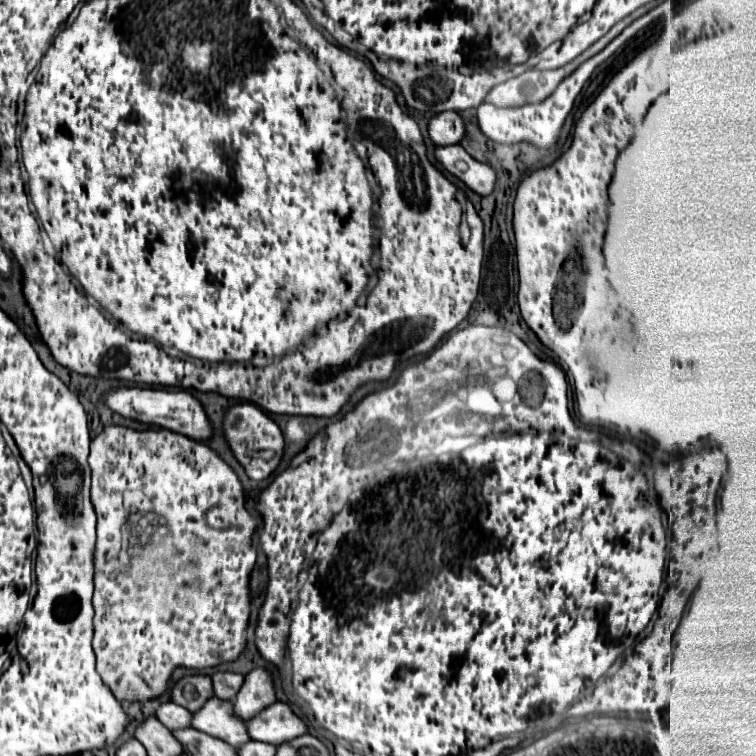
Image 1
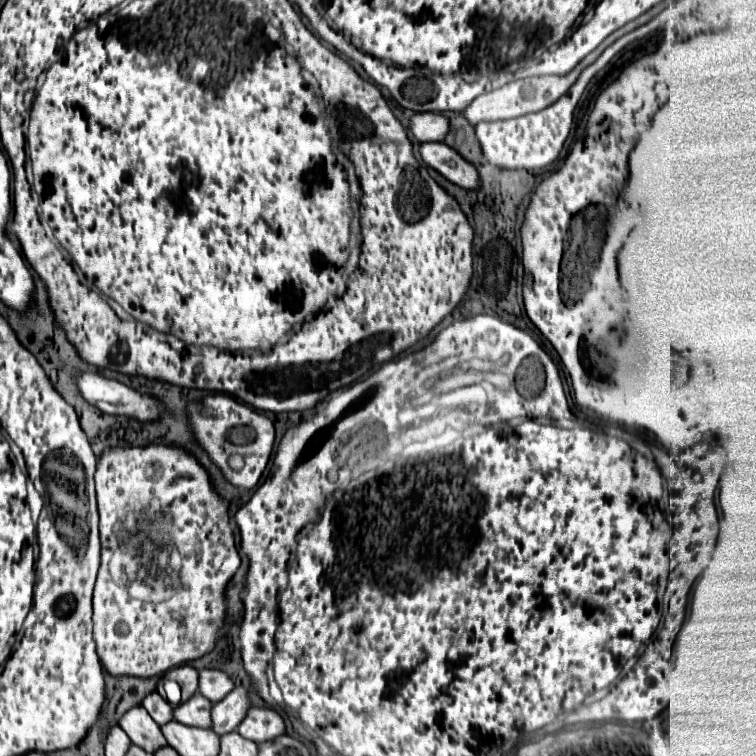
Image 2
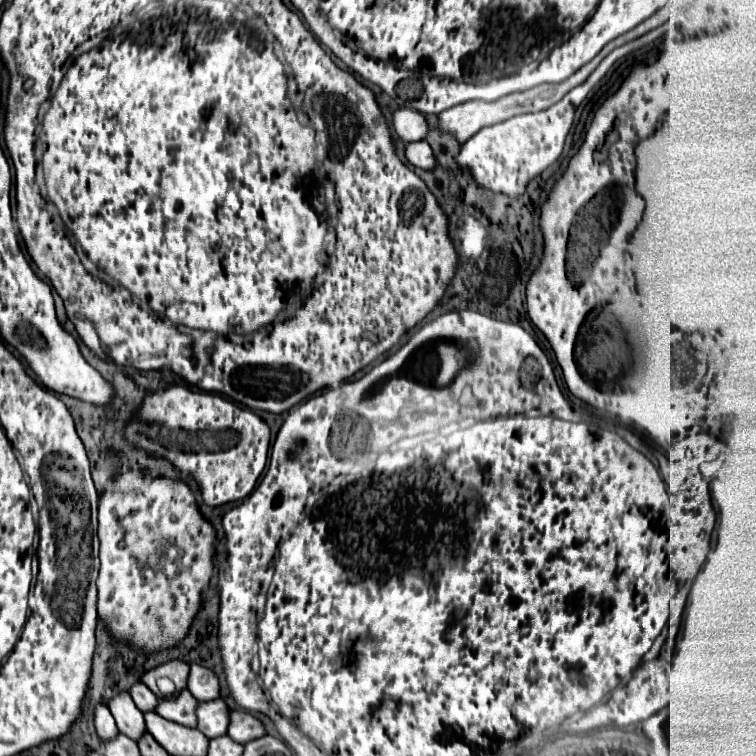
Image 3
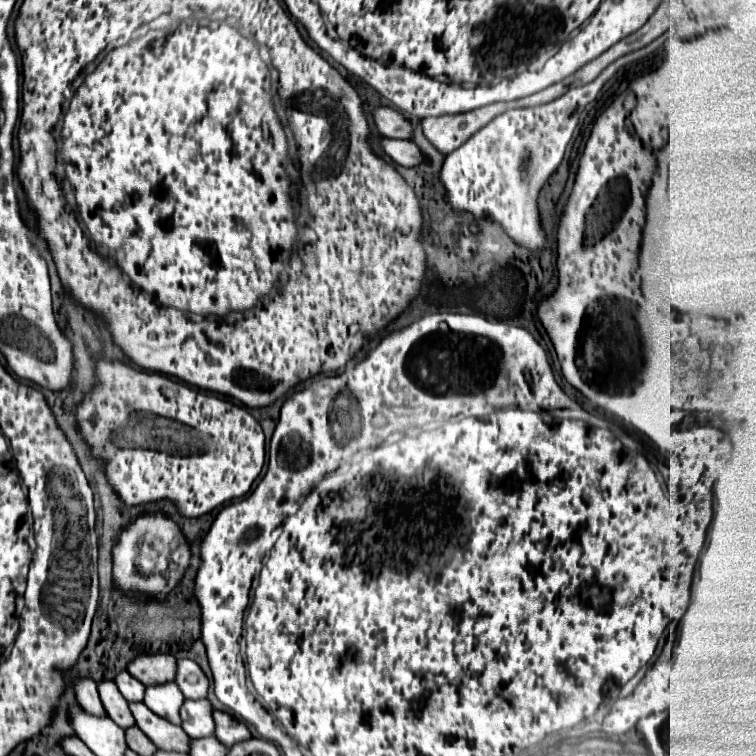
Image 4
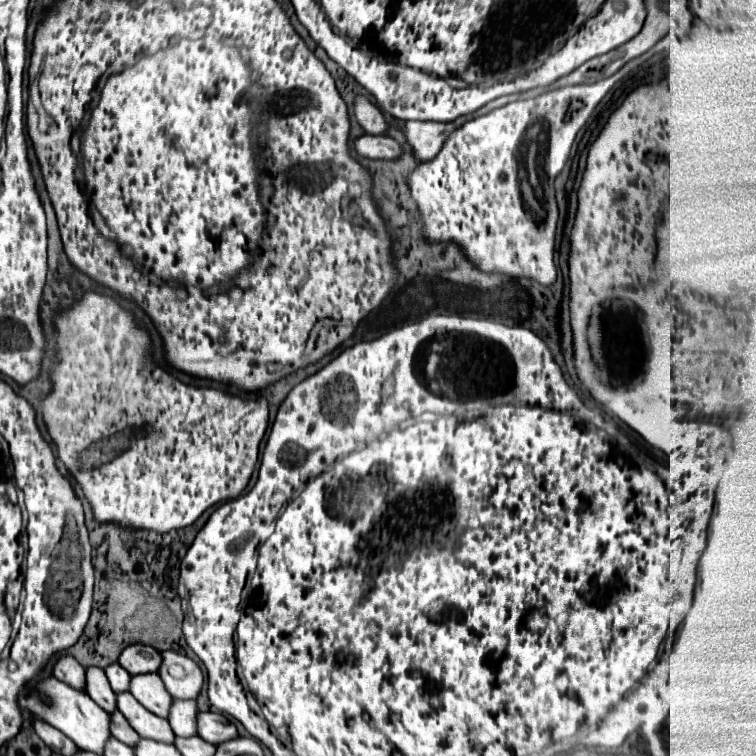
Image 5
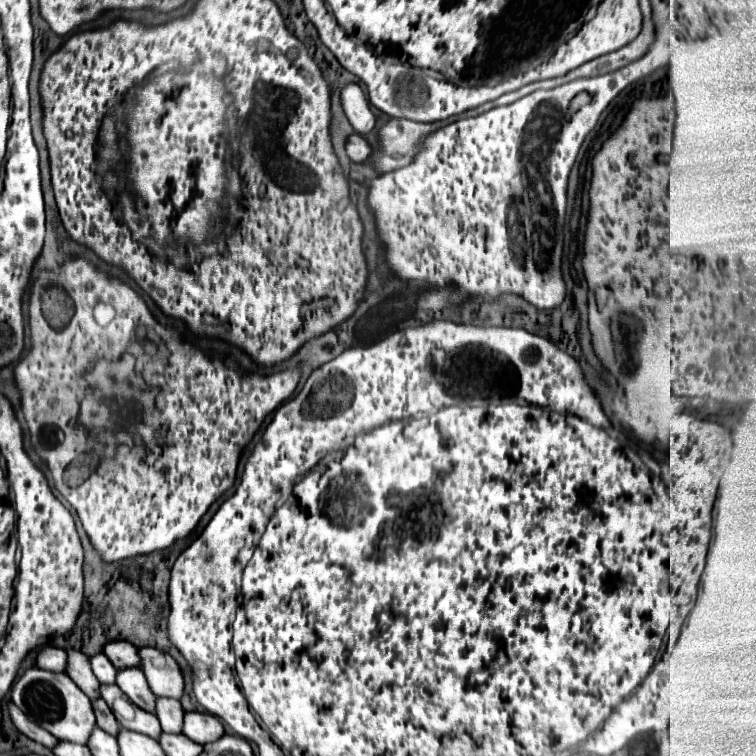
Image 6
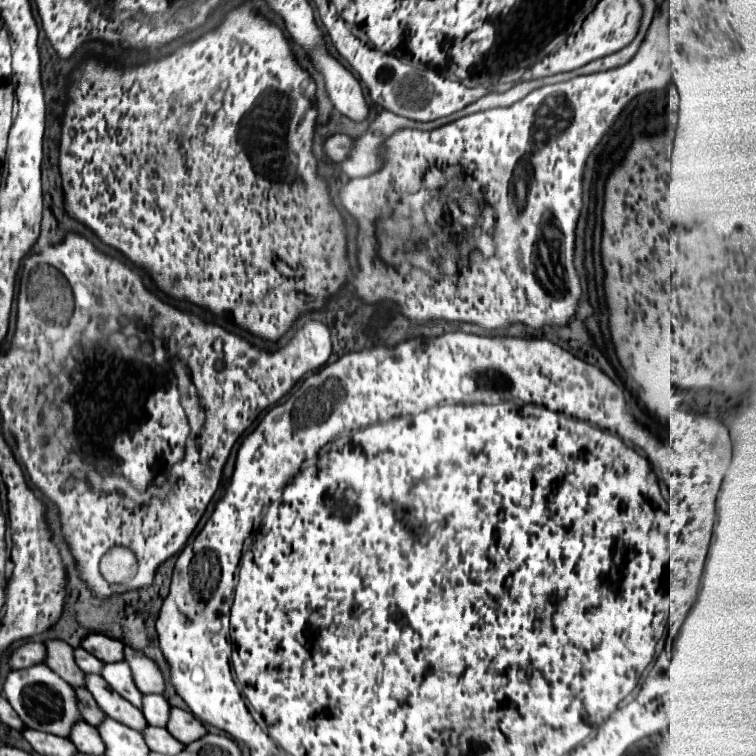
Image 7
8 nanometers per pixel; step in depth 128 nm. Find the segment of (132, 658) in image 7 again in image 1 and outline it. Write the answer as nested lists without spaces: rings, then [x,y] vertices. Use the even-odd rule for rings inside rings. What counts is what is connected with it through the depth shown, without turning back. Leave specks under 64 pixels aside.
[[[216,672],[212,676],[212,688],[214,688],[214,696],[218,696],[220,700],[232,700],[236,696],[236,692],[240,690],[244,682],[242,674],[234,674],[234,672]]]

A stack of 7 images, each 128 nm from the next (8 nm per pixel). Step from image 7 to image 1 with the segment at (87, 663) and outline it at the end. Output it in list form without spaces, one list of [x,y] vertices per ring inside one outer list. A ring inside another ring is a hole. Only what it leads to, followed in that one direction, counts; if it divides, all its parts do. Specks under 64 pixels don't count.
[[[162,702],[154,714],[168,730],[178,730],[190,726],[190,712],[174,702]]]

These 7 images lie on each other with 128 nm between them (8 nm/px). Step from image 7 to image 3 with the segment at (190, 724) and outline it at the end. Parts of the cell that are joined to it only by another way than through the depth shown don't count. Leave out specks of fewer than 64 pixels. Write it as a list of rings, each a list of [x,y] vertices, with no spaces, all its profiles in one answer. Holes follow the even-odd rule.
[[[234,710],[234,712],[230,712],[230,724],[228,724],[226,734],[238,744],[246,744],[250,740],[264,736],[264,726],[252,714],[242,712],[242,710]]]

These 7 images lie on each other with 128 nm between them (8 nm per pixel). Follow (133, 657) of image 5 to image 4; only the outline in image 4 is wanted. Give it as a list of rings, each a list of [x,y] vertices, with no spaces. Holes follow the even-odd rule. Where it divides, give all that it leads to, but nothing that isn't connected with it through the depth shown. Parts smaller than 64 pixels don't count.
[[[154,654],[154,656],[136,656],[132,664],[126,668],[136,680],[140,680],[144,686],[152,684],[164,684],[168,680],[174,680],[176,674],[176,658],[170,654]]]

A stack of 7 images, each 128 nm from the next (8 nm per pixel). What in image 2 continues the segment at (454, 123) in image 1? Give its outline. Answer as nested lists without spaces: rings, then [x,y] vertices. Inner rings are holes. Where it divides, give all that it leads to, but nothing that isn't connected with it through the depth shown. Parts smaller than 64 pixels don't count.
[[[414,114],[410,118],[408,130],[418,142],[442,142],[448,132],[448,120],[442,114]]]

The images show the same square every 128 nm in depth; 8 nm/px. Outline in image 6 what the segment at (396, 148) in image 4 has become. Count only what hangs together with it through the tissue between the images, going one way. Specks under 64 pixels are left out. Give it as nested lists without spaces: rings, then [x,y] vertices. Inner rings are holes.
[[[352,134],[346,140],[346,154],[352,162],[364,162],[370,156],[370,144],[360,134]]]

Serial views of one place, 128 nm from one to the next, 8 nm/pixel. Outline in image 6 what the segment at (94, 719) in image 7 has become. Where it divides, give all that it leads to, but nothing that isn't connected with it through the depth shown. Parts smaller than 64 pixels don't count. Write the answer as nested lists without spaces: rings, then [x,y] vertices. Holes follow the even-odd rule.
[[[94,698],[94,700],[92,700],[92,708],[94,708],[94,714],[96,714],[96,726],[102,728],[104,732],[116,736],[120,724],[116,722],[116,718],[114,718],[114,714],[110,712],[108,704],[106,704],[102,698]]]

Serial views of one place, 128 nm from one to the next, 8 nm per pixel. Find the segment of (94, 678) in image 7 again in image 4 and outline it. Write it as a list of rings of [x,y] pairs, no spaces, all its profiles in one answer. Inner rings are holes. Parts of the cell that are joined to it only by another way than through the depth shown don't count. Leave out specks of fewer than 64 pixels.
[[[130,702],[130,712],[136,718],[136,726],[140,726],[140,730],[154,742],[156,748],[188,752],[190,738],[180,726],[156,716],[142,702]]]

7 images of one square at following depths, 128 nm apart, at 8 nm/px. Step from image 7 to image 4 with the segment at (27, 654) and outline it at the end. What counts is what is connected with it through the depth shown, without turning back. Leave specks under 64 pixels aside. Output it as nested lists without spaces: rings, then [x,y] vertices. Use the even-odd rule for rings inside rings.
[[[76,676],[72,680],[72,688],[74,688],[76,700],[80,702],[82,708],[88,708],[88,712],[96,714],[96,716],[104,714],[100,696],[98,696],[98,690],[96,690],[96,682],[90,676]]]

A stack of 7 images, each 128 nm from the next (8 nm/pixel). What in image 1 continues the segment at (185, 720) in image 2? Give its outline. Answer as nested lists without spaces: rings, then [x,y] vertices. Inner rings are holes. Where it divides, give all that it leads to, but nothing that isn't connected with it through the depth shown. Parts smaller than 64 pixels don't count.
[[[216,696],[208,698],[206,704],[192,714],[192,728],[212,734],[214,738],[220,738],[232,746],[240,746],[248,742],[246,722],[232,716],[232,704],[224,702]]]

